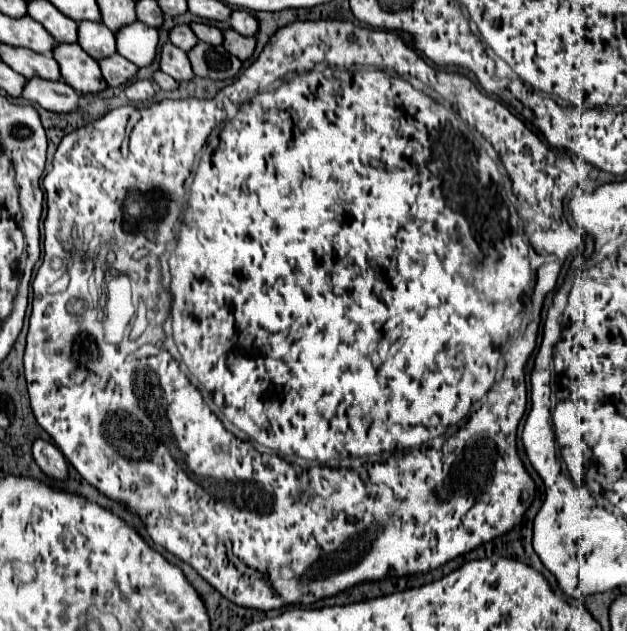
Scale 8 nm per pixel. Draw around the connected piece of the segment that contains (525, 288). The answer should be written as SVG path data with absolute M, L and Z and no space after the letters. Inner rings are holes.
M319 20L319 22L295 22L295 24L289 24L289 26L283 26L283 28L279 28L279 30L277 30L277 32L275 32L275 36L273 36L273 38L271 38L271 42L269 42L269 44L267 44L267 46L265 46L265 50L263 50L263 52L261 52L261 54L259 54L259 58L257 58L257 60L255 60L255 62L253 62L253 64L251 64L251 66L249 66L249 68L247 68L247 70L245 70L245 72L243 72L243 76L241 76L241 78L239 78L239 80L237 80L237 82L235 82L235 84L231 84L231 86L227 86L227 88L225 88L225 90L221 90L221 92L219 92L219 96L217 96L217 98L213 98L213 100L197 100L197 98L187 98L187 100L163 100L163 102L159 102L159 104L155 104L155 106L149 106L149 108L143 108L143 110L141 110L141 120L139 120L139 122L137 122L137 124L135 124L135 128L133 128L133 130L131 130L131 138L129 138L129 154L127 154L127 158L123 158L123 154L121 154L121 152L119 152L119 144L123 144L123 138L125 138L125 126L127 126L127 124L125 124L125 122L123 122L123 120L121 120L121 122L119 122L119 118L117 118L117 116L119 116L119 112L117 112L117 114L115 114L115 112L109 112L109 114L107 114L107 116L103 116L103 118L101 118L101 120L97 120L97 122L93 122L93 124L87 124L87 126L83 126L83 128L81 128L81 130L75 130L75 132L73 132L73 134L67 134L67 136L65 136L65 138L63 138L63 140L61 140L61 144L59 144L59 148L57 148L57 152L55 152L55 158L53 158L53 168L51 168L51 172L49 172L49 174L47 174L47 176L45 176L45 178L43 178L43 190L45 190L45 194L47 194L47 218L45 218L45 256L43 256L43 264L41 264L41 266L39 266L39 270L37 270L37 276L35 276L35 280L33 280L33 312L31 312L31 320L29 320L29 334L27 334L27 348L25 348L25 378L27 378L27 388L29 388L29 396L31 396L31 406L33 406L33 412L35 412L35 418L37 418L37 422L39 422L39 424L41 424L41 428L43 428L43 430L45 430L45 432L47 432L47 434L49 434L49 436L51 436L51 438L53 438L53 440L55 440L55 444L57 444L57 448L59 448L59 450L61 450L61 452L63 452L63 456L65 456L65 458L67 458L67 460L69 460L69 462L71 462L71 464L73 464L73 466L75 466L75 470L77 470L77 472L79 472L79 474L81 474L81 476L83 476L83 478L85 478L85 480L87 480L87 482L89 482L89 484L91 484L91 486L95 486L95 488L97 488L97 490L99 490L99 492L101 492L101 494L105 494L105 496L107 496L107 498L109 498L109 500L115 500L115 502L121 502L121 504L125 504L125 506L127 506L127 508L129 508L129 512L131 512L131 514L137 514L137 516L139 516L139 518L141 518L141 522L143 522L143 524L145 524L145 528L147 528L147 532L149 532L149 536L151 536L151 540L153 540L153 542L155 542L155 544L159 544L159 546L163 546L163 548L165 548L165 550L169 550L169 552L171 552L171 554L175 554L175 556L177 556L177 558L181 558L181 560L183 560L183 562L187 562L187 564L189 564L189 566L193 566L193 568L195 568L195 570L197 570L197 572L199 572L199 576L203 576L203 578L205 578L205 580L207 580L207 582L209 582L209 584L211 584L211 586L213 586L213 588L215 588L215 590L219 590L219 592L221 592L221 594L223 594L223 596L225 596L225 598L229 598L229 600L231 600L231 602L237 602L237 604L239 604L239 606L249 606L249 608L257 608L257 610L273 610L273 608L281 608L281 606L285 606L285 604L295 604L295 602L303 602L303 604L311 604L311 602L315 602L315 600L321 600L321 598L325 598L325 596L333 596L333 594L337 594L337 592L343 592L343 590L347 590L347 588L351 588L351 586L355 586L355 584L359 584L359 582L365 582L365 580L379 580L379 578L385 578L385 576L387 576L387 574L391 574L391 576L405 576L405 574L415 574L415 572L429 572L429 570L435 570L435 568L439 568L439 566L443 566L443 564L445 564L445 562L449 562L449 560L453 560L453 558L457 558L457 556L461 556L461 554L465 554L465 552L469 552L469 550L473 550L473 548L477 548L477 546L481 546L481 544L483 544L483 542L489 542L489 540L493 540L493 538L497 538L497 536L501 536L501 534L505 534L505 532L509 532L509 530L511 530L511 528L513 528L513 526L515 526L515 524L519 524L519 522L521 522L521 518L523 518L523 514L525 514L525 510L527 510L527 508L529 508L529 504L531 504L531 500L533 500L533 496L535 496L535 488L533 488L533 480L531 480L531 476L529 476L529 474L527 474L527 470L525 470L525 466L523 466L523 462L521 462L521 458L519 458L519 454L517 454L517 438L515 438L515 436L517 436L517 434L515 434L515 432L517 432L517 424L519 424L519 420L521 420L521 416L523 416L523 414L525 414L525 406L527 406L527 390L525 390L525 376L523 376L523 368L525 368L525 362L527 362L527 358L529 358L529 354L531 354L531 350L533 350L533 348L535 348L535 340L537 340L537 326L539 326L539 320L531 320L531 322L529 322L529 326L527 326L527 328L525 328L525 336L523 336L523 338L521 338L521 340L513 340L513 338L511 338L511 336L515 336L515 334L517 334L517 330L519 330L519 324L521 324L521 318L523 318L523 312L525 312L525 304L523 304L523 302L525 302L525 294L527 294L527 292L529 292L529 288L531 288L531 286L529 286L529 282L531 282L531 268L529 268L529 258L527 258L527 252L529 252L529 242L531 242L531 246L533 246L533 250L535 250L535 252L537 252L537 254L539 254L539 256L555 256L555 258L557 258L557 260L553 260L553 262L545 262L545 264L543 264L543 266L541 266L541 268L539 268L539 270L537 270L537 276L535 276L535 290L533 290L533 314L539 314L539 310L541 310L541 306L543 306L543 300L545 300L545 294L547 294L547 292L551 292L551 290L553 290L553 288L555 288L555 284L557 284L557 276L559 276L559 270L561 270L561 264L563 264L563 258L567 258L567 256L569 256L569 254L571 254L571 250L575 250L575 248L583 248L583 236L581 236L581 234L579 234L579 232L577 232L577 230L573 230L573 228L571 228L571 226L569 226L569 224L567 224L567 220L565 220L565 218L563 218L563 206L561 206L561 204L563 204L563 198L565 198L565 196L567 196L567 192L569 192L569 190L571 190L571 188L573 188L573 186L575 186L575 184L577 184L577 168L575 168L575 164L573 164L573 160L571 160L571 156L569 156L569 152L567 152L567 150L563 150L563 148L551 148L551 146L547 146L547 144L543 144L543 142L541 142L541 140L539 140L539 136L537 136L537 134L535 134L535 132L531 132L531 130L529 130L529 128L527 128L527 126L525 126L525 124L523 124L523 122L521 122L521 120L519 120L519 118L515 118L515 116L513 116L513 114L511 114L511 112L509 112L509 110L507 110L507 108L505 108L505 106L503 106L503 104L501 104L501 102L497 102L497 100L495 100L495 98L491 98L491 96L485 96L485 94L483 94L483 92L479 92L479 88L477 88L477 86L475 86L475 84L473 84L473 82L471 82L471 80L469 80L469 78L465 78L465 76L461 76L461 74L449 74L449 72L441 72L441 70L437 70L437 68L431 68L431 66L427 66L427 64L425 64L425 60L423 60L423 58L421 58L421 56L419 56L419 54L417 54L417 52L415 52L415 50L413 50L413 48L411 48L411 46L409 46L409 44L405 44L405 42L403 42L403 40L401 40L401 38L399 38L399 35L398 35L398 33L397 33L397 32L395 32L395 31L388 31L388 30L373 30L373 28L359 28L359 26L353 26L353 24L351 24L351 22L343 22L343 20ZM405 76L415 76L415 78L417 78L417 80L421 80L421 82L423 82L423 84L425 84L425 86L429 86L429 88L433 88L433 90L435 90L435 92L437 92L437 94L439 94L439 96L441 96L441 100L438 100L438 101L437 101L437 100L433 100L433 98L431 98L431 96L425 96L425 92L419 92L419 90L417 90L417 88L413 88L413 86L411 86L411 84L409 84L409 82L407 82L407 80L405 80ZM225 98L229 98L229 106L237 106L237 114L235 114L235 116L233 116L233 118L229 118L229 112L227 112L227 110L225 110ZM474 130L477 130L477 132L479 132L479 134L481 134L481 136L483 136L483 138L485 138L485 140L487 140L487 142L491 142L491 146L493 146L493 148L495 148L495 152L497 152L497 156L499 156L499 162L501 162L501 168L503 168L503 170L505 170L505 174L507 174L507 176L509 176L509 178L513 178L513 184L511 184L511 186L513 186L513 192L515 192L515 196L517 196L517 202L519 202L519 216L517 216L517 212L513 212L513 214L511 214L511 204L509 204L509 200L507 200L507 190L505 190L505 186L503 186L503 182L505 182L505 180L503 180L503 174L501 174L501 172L499 172L499 168L497 168L497 164L495 164L495 162L493 162L493 158L491 158L491 156L489 156L489 154L487 154L487 152L485 152L485 150L483 150L483 146L481 146L481 142L479 142L479 136L477 136L477 134L475 134L475 132L472 132L472 131L474 131ZM129 190L140 190L140 191L141 191L141 192L148 192L148 191L151 191L151 190L157 190L157 191L159 191L159 193L160 193L160 196L161 196L161 197L163 197L163 198L165 198L165 199L166 199L166 200L167 200L167 201L168 201L168 206L165 206L165 202L161 202L161 198L141 198L141 194L137 194L137 192L129 192ZM185 194L191 194L191 196L189 196L189 210L187 210L187 214L185 214L185 222L183 222L183 228L181 228L181 236L179 236L179 240L177 240L177 248L175 248L175 252L173 252L173 254L171 254L171 258L169 258L169 266L171 266L171 294L170 294L170 293L169 293L169 290L168 290L168 289L167 289L167 288L163 288L163 284L162 284L162 283L161 283L161 273L160 273L160 272L155 272L155 274L143 274L143 276L141 276L141 280L143 280L143 286L141 286L141 295L133 295L133 294L132 294L132 290L128 290L128 284L108 284L108 286L107 286L107 288L108 288L108 299L107 299L107 303L106 303L106 307L105 307L105 311L106 311L106 314L107 314L107 315L109 315L109 314L118 314L118 315L119 315L119 316L120 316L120 317L124 317L124 318L131 318L131 319L130 319L130 321L129 321L129 323L128 323L128 325L127 325L127 328L126 328L126 331L125 331L125 334L124 334L124 337L123 337L123 339L122 339L122 340L121 340L121 341L120 341L120 342L119 342L119 343L115 343L115 342L109 342L109 341L107 341L107 340L106 340L106 339L105 339L105 334L103 334L103 324L101 324L101 320L99 320L99 314L97 314L97 308L93 308L93 300L91 300L91 294L89 294L89 288L87 288L87 280L89 280L89 276L91 276L91 258L95 258L95 252L97 252L97 250L95 250L95 248L97 248L97 246L99 246L99 244L101 244L101 242L105 242L105 234L107 234L107 230L105 230L105 218L117 218L117 220L121 220L121 198L125 198L125 196L127 196L127 200L129 200L129 198L131 198L131 196L135 196L135 198L137 198L137 204L139 204L139 210L141 210L141 212L143 212L143 216L145 216L145 210L149 210L149 218L155 218L155 220L159 220L159 218L161 218L161 216L163 216L163 212L165 212L165 210L171 210L171 212L173 212L173 210L184 210L184 209L185 209L185 208L187 208L187 206L186 206L186 205L187 205L187 199L186 199L186 195L185 195ZM487 212L503 212L503 220L507 220L507 222L513 222L513 226L503 226L503 222L497 222L497 214L487 214ZM53 256L59 256L59 258L61 258L61 260L63 260L63 266L61 266L61 268L59 268L59 270L53 270L53 268L51 268L51 260L53 260ZM63 276L67 276L67 278L69 278L69 284L67 284L67 288L65 288L65 290L59 290L59 292L53 292L53 290L51 290L51 288L55 288L55 282L57 282L57 280L59 280L59 278L63 278ZM169 312L171 312L171 316L173 316L173 338L175 338L175 344L177 344L177 348L179 348L179 353L180 353L180 355L181 355L181 358L180 358L180 359L178 359L178 361L179 361L179 362L180 362L180 364L181 364L181 366L183 366L183 367L184 367L184 365L185 365L185 366L186 366L186 367L187 367L187 368L189 368L189 372L190 372L190 376L189 376L189 378L187 378L187 376L185 376L185 374L183 374L183 372L181 372L181 368L179 368L179 362L177 362L177 360L175 360L175 358L173 358L173 356L171 356L171 354L169 354L169 352L167 352L167 350L165 350L165 348L163 348L163 332L161 332L161 328L159 328L159 326L161 326L161 324L163 324L163 322L165 322L165 320L167 320L167 316L169 316ZM509 338L511 338L511 341L510 341L510 343L509 343L509 347L508 347L508 349L507 349L507 350L506 350L506 352L505 352L505 353L504 353L504 355L503 355L503 358L505 358L505 372L503 372L503 380L501 380L501 382L495 382L495 370L497 370L497 362L499 362L499 358L501 358L501 346L503 346L503 344L505 344L505 342L507 342L507 340L509 340ZM147 346L149 346L149 348L153 348L153 350L157 350L157 354L155 354L155 352L153 352L153 354L151 354L151 352L143 352L143 350L145 350L145 348L147 348ZM487 392L489 392L489 396L487 396L487 402L485 402L485 406L481 406L481 410L477 410L477 412L475 412L475 422L473 422L473 418L471 418L471 416L469 416L469 418L467 418L467 420L465 420L465 422L461 422L461 420L463 420L463 418L465 418L465 416L467 416L467 412L469 412L469 408L471 408L471 404L473 404L473 402L475 402L475 400L481 400L481 398L483 398L483 396L485 396L485 394L487 394ZM449 430L455 430L455 432L453 432L453 434L449 434L449 438L445 438L445 442L443 442L443 446L441 446L441 450L435 450L435 448L429 448L429 446L423 446L423 444L425 444L425 442L427 442L427 440L431 440L431 438L435 438L435 436L441 436L441 434L447 434L447 432L449 432ZM255 442L259 442L259 443L258 443L258 449L259 449L259 447L260 447L260 446L261 446L261 447L262 447L262 446L267 446L267 447L266 447L266 465L265 465L265 454L261 454L261 452L259 452L259 451L258 451L258 450L256 450L256 449L255 449ZM291 454L295 454L295 456L299 456L299 458L305 458L305 460L319 460L319 466L311 466L311 468L307 468L307 470L303 470L303 468L301 468L301 466L299 466L299 464L295 464L295 462L287 462L287 460L286 460L286 458L285 458L285 457L286 457L286 456L291 456ZM371 454L385 454L385 456L389 456L389 458L391 458L391 456L393 456L393 460L389 460L389 462L385 462L385 464L381 464L381 466L379 466L379 468L377 468L377 476L367 476L367 480L361 480L361 476L359 476L359 474L357 474L357 472L355 472L355 470L351 470L351 468L323 468L323 466L327 466L327 464L331 464L331 462L333 462L333 460L337 460L337 458L349 458L349 456L357 456L357 458L359 458L359 456L371 456ZM183 470L187 470L187 472L191 472L191 474L195 474L195 476L197 476L197 478L201 478L201 482L203 482L203 484L205 484L205 486L207 486L207 488L209 488L209 490L211 490L211 492L213 492L213 494L209 494L209 492L207 492L207 490L205 490L205 488L203 488L203 486L197 486L197 484L201 484L201 482L193 482L193 480L191 480L191 478L189 478L189 476L187 476L187 474L185 474L185 472L183 472Z

